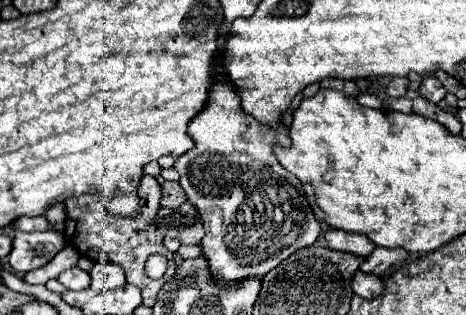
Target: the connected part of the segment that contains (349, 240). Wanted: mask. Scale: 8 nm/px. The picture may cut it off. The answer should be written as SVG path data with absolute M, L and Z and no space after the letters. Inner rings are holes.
M329 228L323 238L329 248L357 254L357 256L369 256L375 250L375 244L369 238L365 238L361 234L349 234L349 232L343 232L337 228Z

